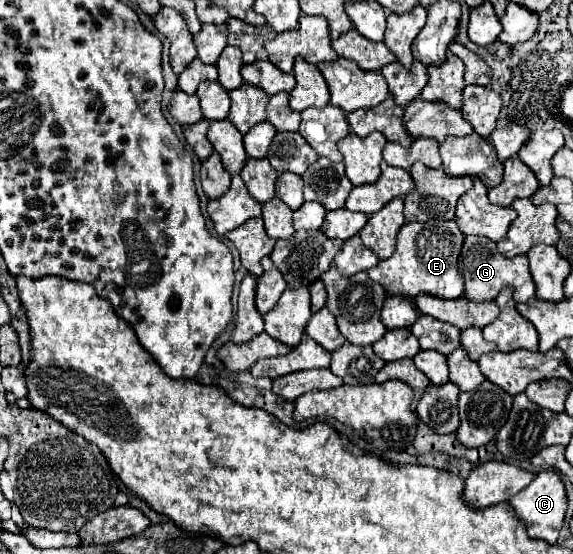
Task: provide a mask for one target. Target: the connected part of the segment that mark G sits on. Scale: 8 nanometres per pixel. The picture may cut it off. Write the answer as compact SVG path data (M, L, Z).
M465 236L461 254L459 254L459 274L465 278L465 290L463 296L473 302L489 302L495 300L501 288L511 286L513 288L513 300L515 302L527 302L535 296L535 282L529 274L529 262L525 256L505 258L499 254L497 244L485 236Z

